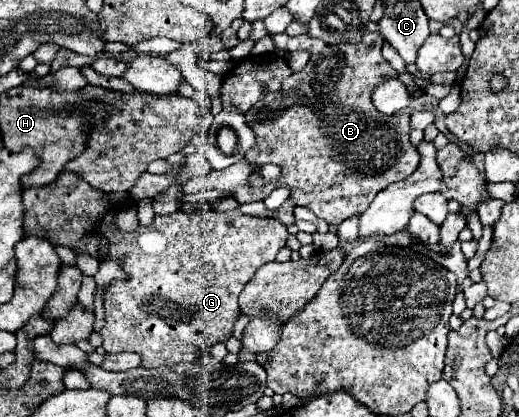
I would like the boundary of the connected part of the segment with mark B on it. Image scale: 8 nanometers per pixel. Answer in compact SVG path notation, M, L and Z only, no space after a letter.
M367 33L367 35L363 37L363 41L357 43L357 45L347 43L347 45L325 47L323 53L311 55L309 63L307 63L301 71L297 71L297 73L293 73L289 79L285 79L281 91L269 93L263 101L255 103L255 107L251 107L251 111L245 113L245 115L247 115L247 121L249 121L249 127L251 127L251 129L255 131L255 135L257 135L257 143L255 143L253 149L247 151L245 159L251 161L251 163L257 163L257 165L265 165L265 163L279 165L279 167L281 167L281 179L279 179L279 183L265 183L263 187L239 187L239 189L235 191L235 195L233 195L239 203L263 201L263 199L269 197L269 193L271 193L275 187L287 185L287 187L291 189L291 199L293 199L297 205L303 205L303 207L311 209L319 219L325 219L329 225L341 225L345 219L349 219L349 217L353 217L353 215L357 215L357 213L363 213L363 211L369 207L371 199L373 199L383 187L387 187L387 185L391 185L391 183L395 183L395 181L407 179L407 177L417 169L417 165L419 165L419 153L417 153L417 149L409 143L409 131L411 131L411 127L409 127L409 115L403 115L403 113L383 115L381 111L375 109L375 105L373 105L373 101L371 101L371 91L375 91L377 85L381 85L383 81L395 79L395 77L399 75L399 73L383 59L383 55L381 55L381 45L383 45L383 37L381 37L379 33Z

